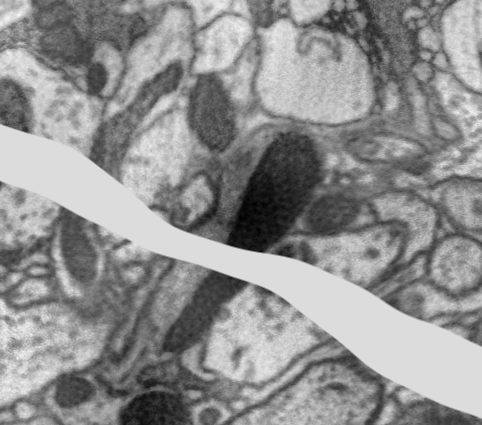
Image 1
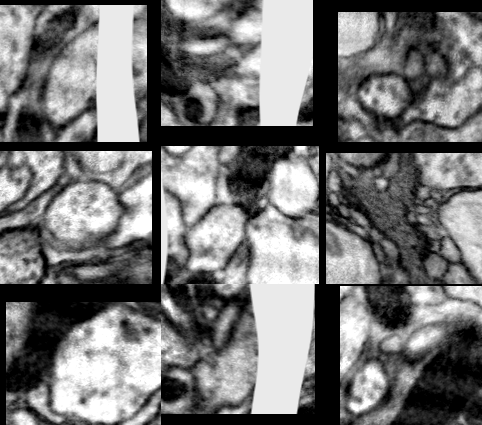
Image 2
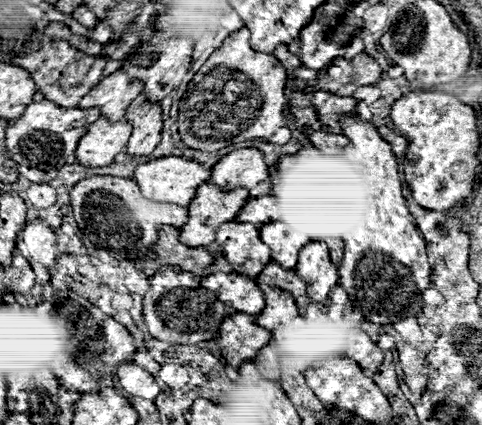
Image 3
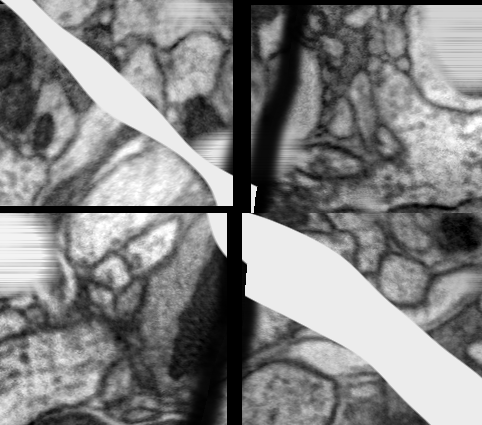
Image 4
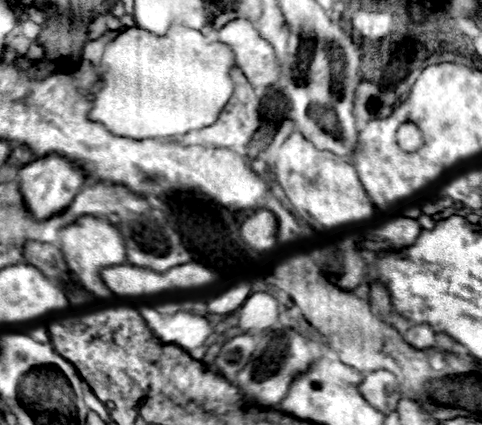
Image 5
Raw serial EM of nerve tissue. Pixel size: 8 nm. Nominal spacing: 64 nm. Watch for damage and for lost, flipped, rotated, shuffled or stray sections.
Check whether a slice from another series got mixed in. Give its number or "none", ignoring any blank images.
3

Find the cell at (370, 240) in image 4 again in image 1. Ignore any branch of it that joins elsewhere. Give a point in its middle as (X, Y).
(400, 206)

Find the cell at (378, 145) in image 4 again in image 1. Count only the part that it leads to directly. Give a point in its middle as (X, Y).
(446, 131)

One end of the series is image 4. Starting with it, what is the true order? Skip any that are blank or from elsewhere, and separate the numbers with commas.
4, 1, 2, 5

